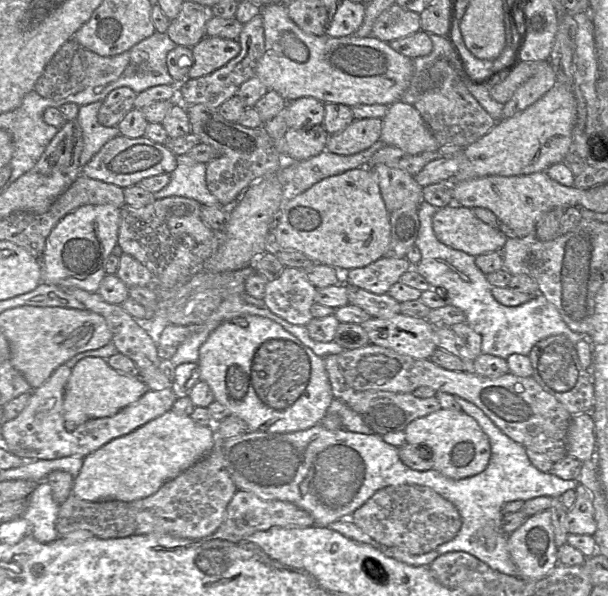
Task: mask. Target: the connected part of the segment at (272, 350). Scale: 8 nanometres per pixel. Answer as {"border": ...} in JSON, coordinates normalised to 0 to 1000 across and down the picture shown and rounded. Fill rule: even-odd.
{"border":[[[396,529],[362,544],[329,582],[324,609],[329,621],[329,639],[336,639],[344,646],[354,673],[363,676],[377,690],[378,696],[387,696],[405,710],[406,725],[479,727],[508,720],[526,710],[549,669],[531,601],[520,596],[461,544],[438,532]]]}

